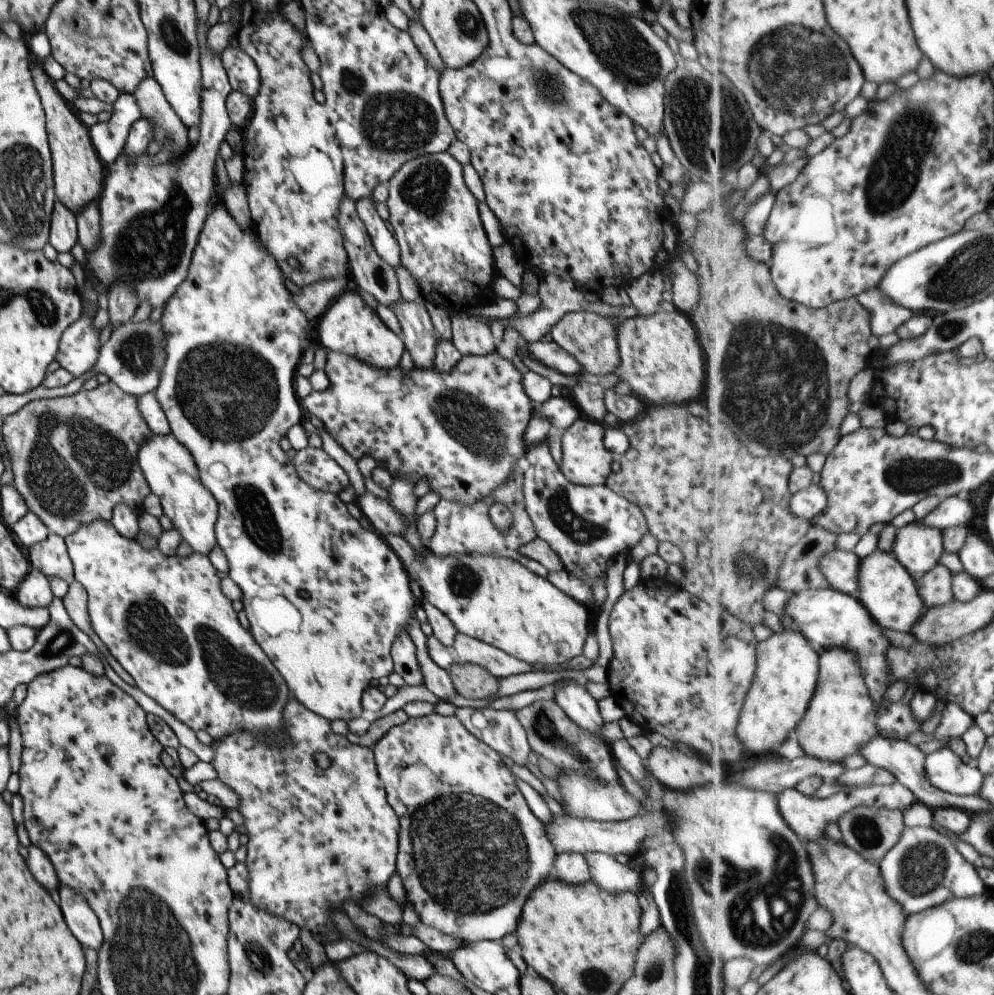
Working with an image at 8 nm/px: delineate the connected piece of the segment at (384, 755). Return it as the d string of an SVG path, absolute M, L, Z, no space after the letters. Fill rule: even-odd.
M436 712L423 717L409 717L401 725L394 725L387 730L387 733L372 748L376 768L385 788L387 801L396 811L399 818L399 845L397 850L397 873L401 876L407 900L411 902L416 912L420 915L420 921L444 932L454 938L460 938L468 943L478 941L495 941L506 934L516 930L522 907L531 892L548 878L548 872L552 868L552 862L556 852L548 840L543 822L530 811L524 796L514 779L514 773L502 761L501 754L493 748L478 740L458 720L458 717L445 717Z

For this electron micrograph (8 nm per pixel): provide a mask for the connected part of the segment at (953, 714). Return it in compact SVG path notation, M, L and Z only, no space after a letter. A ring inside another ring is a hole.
M948 703L943 710L941 725L934 734L934 739L944 741L952 737L963 737L976 725L974 718L961 704Z

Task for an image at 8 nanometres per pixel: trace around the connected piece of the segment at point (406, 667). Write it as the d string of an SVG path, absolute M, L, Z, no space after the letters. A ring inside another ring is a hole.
M406 631L394 639L391 646L391 657L394 672L400 674L407 685L418 686L423 684L416 647Z

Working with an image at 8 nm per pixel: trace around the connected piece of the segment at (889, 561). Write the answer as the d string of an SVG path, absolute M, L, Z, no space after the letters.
M878 549L873 555L863 559L859 583L858 598L874 614L875 620L885 628L912 634L916 623L926 615L928 606L919 591L918 579L902 564L894 551Z

